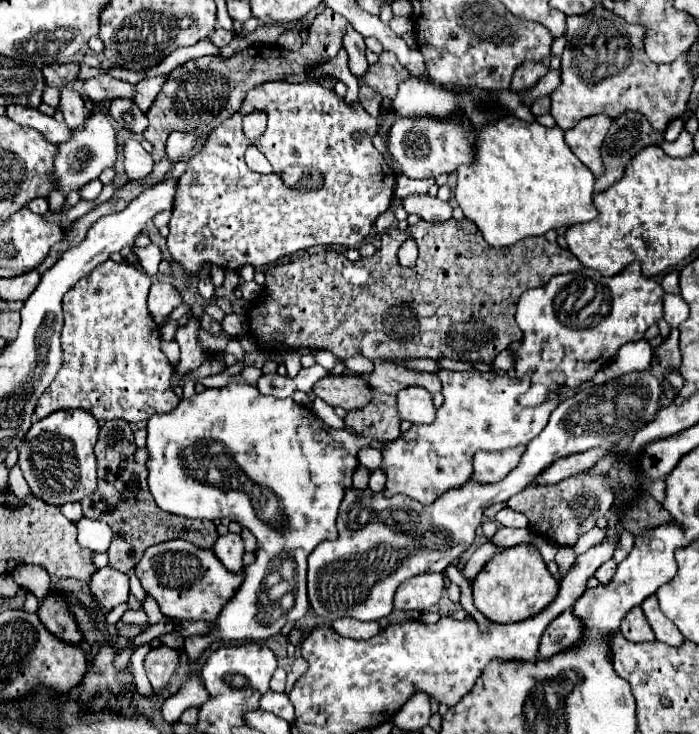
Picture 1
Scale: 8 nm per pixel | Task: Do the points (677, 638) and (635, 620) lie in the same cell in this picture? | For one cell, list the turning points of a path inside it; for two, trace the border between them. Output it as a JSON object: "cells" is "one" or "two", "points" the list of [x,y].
{"cells":"two","points":[[641,605],[655,633],[656,639]]}

